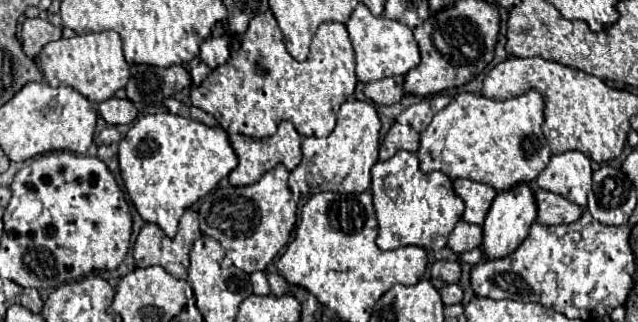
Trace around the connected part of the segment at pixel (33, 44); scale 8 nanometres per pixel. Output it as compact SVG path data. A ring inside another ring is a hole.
M35 17L35 19L27 19L21 27L21 41L23 41L23 51L27 53L27 57L37 59L37 55L41 53L41 49L49 43L49 41L57 41L61 39L61 27L51 25L47 19Z

